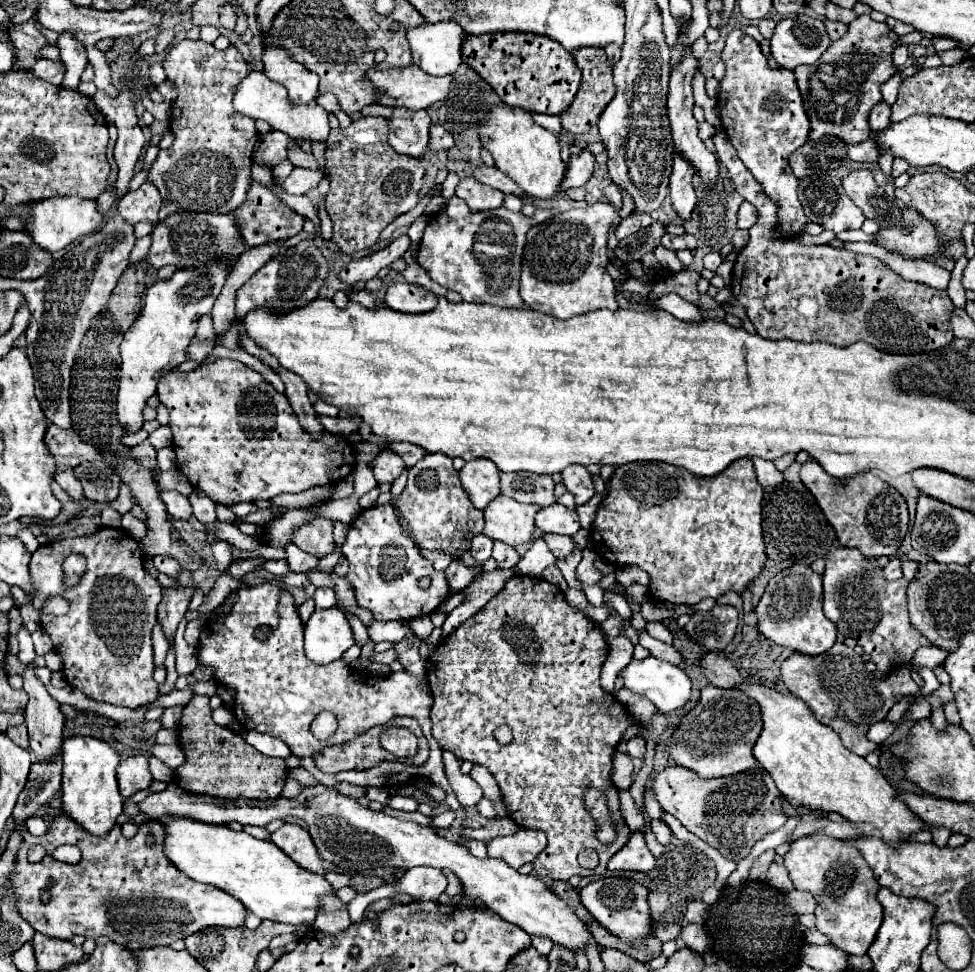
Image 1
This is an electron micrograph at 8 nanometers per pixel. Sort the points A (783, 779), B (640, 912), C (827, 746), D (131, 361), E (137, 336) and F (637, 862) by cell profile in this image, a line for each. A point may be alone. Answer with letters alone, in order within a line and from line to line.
A C
B
D E
F

